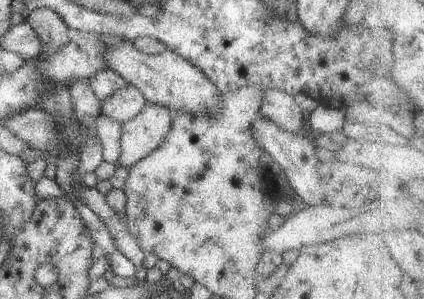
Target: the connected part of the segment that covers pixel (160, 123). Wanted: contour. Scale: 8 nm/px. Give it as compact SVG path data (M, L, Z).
M146 101L139 113L136 113L130 120L120 123L121 153L116 164L120 164L123 167L131 167L148 153L151 153L157 146L160 146L170 130L171 122L174 118L173 114L174 112L168 107Z

